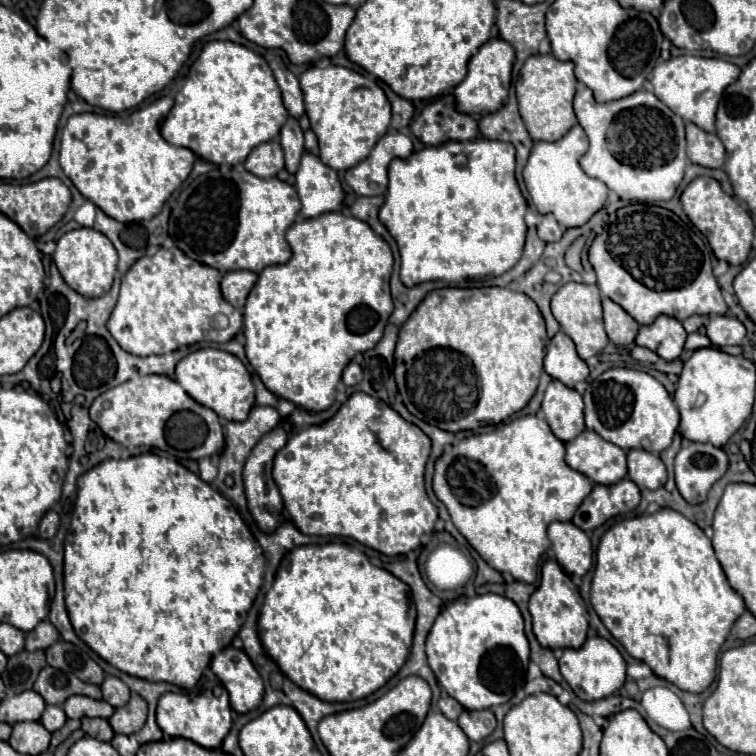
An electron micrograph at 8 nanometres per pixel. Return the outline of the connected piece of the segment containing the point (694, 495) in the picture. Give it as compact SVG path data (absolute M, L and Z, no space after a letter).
M684 440L674 462L676 486L688 504L704 502L712 484L720 480L726 470L726 452L708 442L700 444Z

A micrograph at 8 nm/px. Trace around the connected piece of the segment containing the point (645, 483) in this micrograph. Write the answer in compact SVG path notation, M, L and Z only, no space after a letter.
M628 450L628 478L640 488L660 488L666 484L666 468L656 454L646 450Z

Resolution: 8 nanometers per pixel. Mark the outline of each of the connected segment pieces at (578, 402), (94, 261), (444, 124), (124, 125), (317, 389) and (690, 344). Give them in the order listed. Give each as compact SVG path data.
M552 380L548 384L542 400L542 412L544 420L562 442L570 442L584 430L582 396L560 380Z
M94 228L70 230L56 242L54 264L60 270L66 284L82 296L96 298L96 296L106 294L114 282L116 262L118 262L116 248L110 244L110 240L102 232L98 232Z
M444 94L424 106L410 124L414 136L426 146L438 146L446 140L474 140L478 124L470 114L458 112L456 98Z
M170 96L130 112L130 116L74 114L68 118L60 142L60 166L84 198L114 220L134 222L154 218L170 194L188 178L196 154L172 146L160 136L160 124L170 112Z
M326 212L320 214L316 218L304 218L294 222L288 230L286 230L286 240L292 248L292 258L286 264L278 264L278 266L268 266L258 274L258 280L254 284L254 288L250 290L250 296L246 300L246 308L244 308L244 338L246 338L246 356L252 364L252 368L258 372L258 376L262 378L264 386L280 396L286 398L298 406L308 408L310 412L320 412L326 410L332 402L334 402L334 394L336 394L336 384L342 378L342 370L344 366L358 354L358 352L366 352L370 348L374 348L378 344L378 340L384 334L384 326L388 316L394 310L392 298L390 298L390 274L392 274L392 250L390 246L362 220L354 218L354 216L344 216L342 212Z
M694 332L694 334L688 334L686 338L686 352L692 352L696 348L702 348L702 346L710 346L710 340L706 334L700 334L700 332Z

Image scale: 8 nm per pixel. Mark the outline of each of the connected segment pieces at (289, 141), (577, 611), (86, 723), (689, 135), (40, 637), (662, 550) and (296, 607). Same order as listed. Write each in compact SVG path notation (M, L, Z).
M290 116L286 120L286 124L282 126L280 144L282 144L282 150L284 150L284 158L286 158L286 170L290 174L294 174L296 168L298 168L298 160L304 152L304 132L302 132L296 118Z
M548 560L542 564L540 586L530 596L528 610L532 614L534 634L544 648L580 648L584 644L588 632L588 612L576 584L558 566L558 562Z
M82 718L82 730L88 736L94 736L98 740L110 742L114 736L114 730L110 728L109 718Z
M686 124L686 154L690 162L706 168L722 168L726 160L720 138L712 132L704 132L696 124Z
M42 620L32 632L26 634L26 650L46 650L50 644L54 644L60 638L58 630L50 624L50 620Z
M649 502L642 514L631 512L600 538L590 602L604 626L630 656L646 662L656 676L672 682L680 690L702 692L714 682L718 650L736 618L746 610L744 600L728 584L726 574L714 556L712 524L704 529L698 528L680 512L660 508L656 502Z
M330 542L322 545L301 545L292 548L280 562L278 566L278 572L276 572L276 578L274 578L274 584L272 588L268 590L266 598L264 598L264 604L260 608L260 616L258 616L258 634L260 634L260 640L262 640L262 646L264 650L274 658L274 662L278 664L278 668L294 682L298 684L300 688L304 688L306 692L314 694L316 698L320 700L326 700L326 702L350 702L350 700L360 700L360 698L366 698L368 694L376 692L378 688L382 688L404 664L408 652L410 652L410 644L412 644L412 632L414 632L414 622L412 622L412 616L408 616L408 610L410 610L410 604L408 604L408 588L402 580L398 580L396 576L392 576L390 572L386 572L384 568L378 568L378 566L372 566L368 562L368 558L346 546L345 543Z

